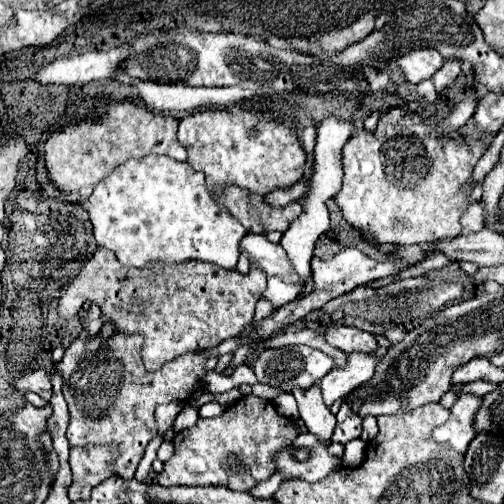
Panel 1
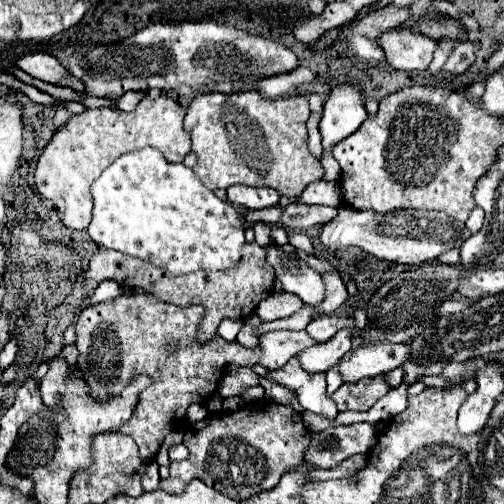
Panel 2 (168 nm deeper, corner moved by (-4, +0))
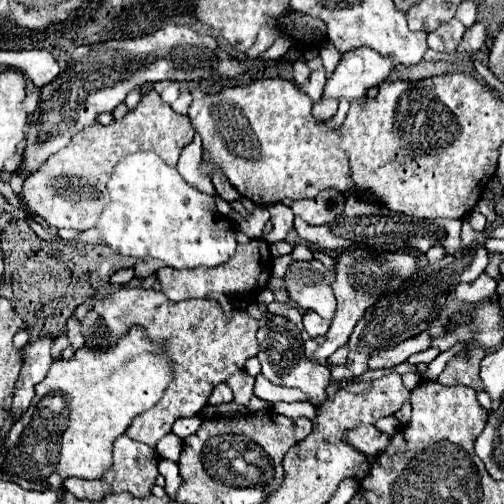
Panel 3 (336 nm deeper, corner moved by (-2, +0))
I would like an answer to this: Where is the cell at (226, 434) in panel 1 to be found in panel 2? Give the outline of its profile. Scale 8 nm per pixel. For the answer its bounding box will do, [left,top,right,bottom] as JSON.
[160,400,310,500]

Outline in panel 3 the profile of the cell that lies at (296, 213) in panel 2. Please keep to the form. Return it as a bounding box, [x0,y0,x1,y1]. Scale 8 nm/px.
[292,188,346,224]

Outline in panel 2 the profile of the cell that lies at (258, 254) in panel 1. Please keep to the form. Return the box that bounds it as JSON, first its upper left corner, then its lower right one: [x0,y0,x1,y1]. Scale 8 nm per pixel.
[266,246,324,304]

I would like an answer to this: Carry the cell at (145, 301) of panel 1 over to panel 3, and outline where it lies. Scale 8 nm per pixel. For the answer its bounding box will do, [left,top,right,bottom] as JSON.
[156,240,272,300]

